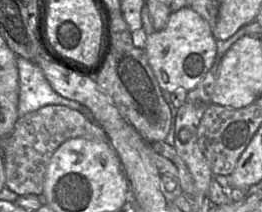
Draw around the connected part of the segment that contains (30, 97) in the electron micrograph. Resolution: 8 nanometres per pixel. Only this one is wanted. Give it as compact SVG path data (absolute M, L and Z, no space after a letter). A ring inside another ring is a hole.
M17 57L17 67L19 72L19 117L46 105L64 105L82 112L93 120L91 112L82 104L61 96L52 88L40 66L26 58Z

